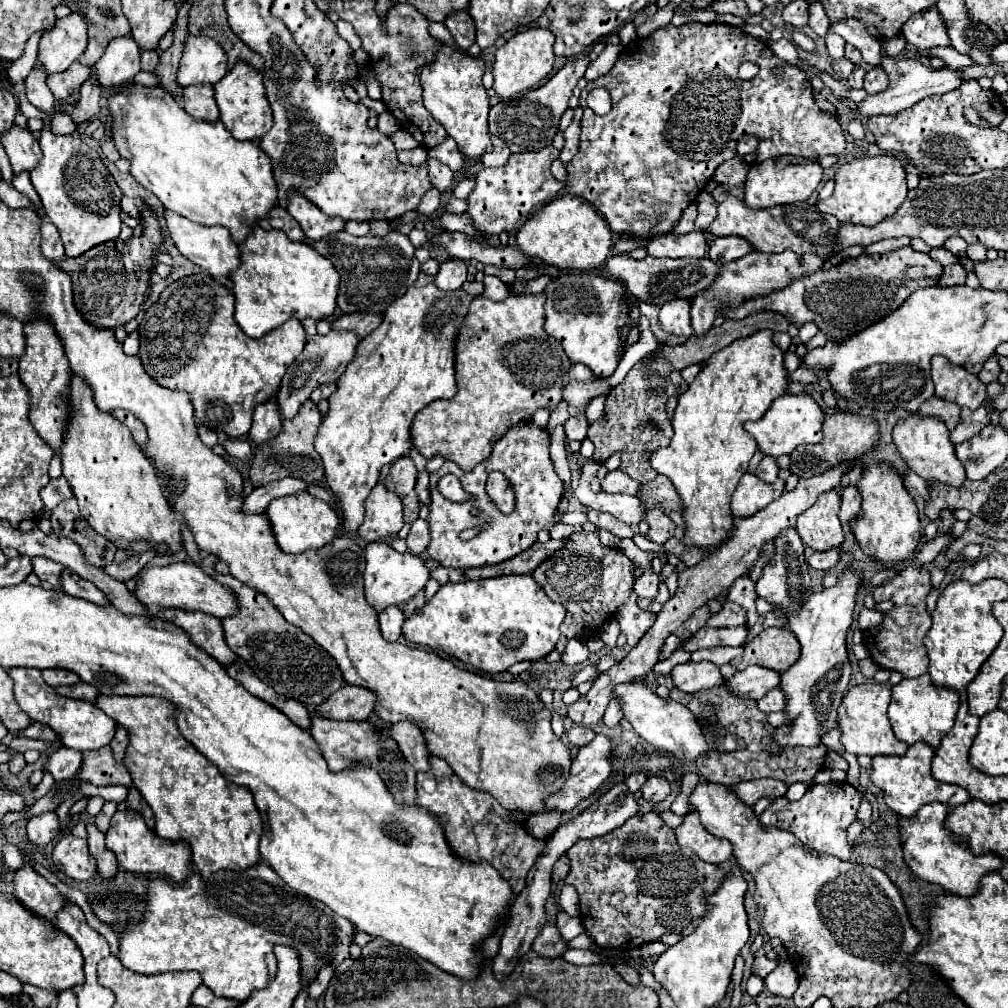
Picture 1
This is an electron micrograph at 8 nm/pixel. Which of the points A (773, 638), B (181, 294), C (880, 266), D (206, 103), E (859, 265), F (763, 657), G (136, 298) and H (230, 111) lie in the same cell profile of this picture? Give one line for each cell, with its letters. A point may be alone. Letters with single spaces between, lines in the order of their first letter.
A F
B
C E
D
G
H

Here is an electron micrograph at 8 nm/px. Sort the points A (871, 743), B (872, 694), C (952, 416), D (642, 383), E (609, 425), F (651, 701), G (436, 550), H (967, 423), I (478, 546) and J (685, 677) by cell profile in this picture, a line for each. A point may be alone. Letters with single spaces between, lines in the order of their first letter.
A B
C
D E
F
G I
H
J

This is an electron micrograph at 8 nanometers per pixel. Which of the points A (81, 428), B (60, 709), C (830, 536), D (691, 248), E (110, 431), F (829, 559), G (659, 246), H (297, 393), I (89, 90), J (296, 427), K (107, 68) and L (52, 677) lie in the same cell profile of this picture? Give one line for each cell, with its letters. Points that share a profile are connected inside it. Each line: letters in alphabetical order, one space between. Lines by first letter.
A E
B
C
D G
F
H
I
J
K
L

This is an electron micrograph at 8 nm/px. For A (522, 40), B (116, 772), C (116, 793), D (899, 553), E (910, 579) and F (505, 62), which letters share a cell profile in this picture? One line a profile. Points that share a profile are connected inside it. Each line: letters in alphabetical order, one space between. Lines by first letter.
A F
B
C
D
E

